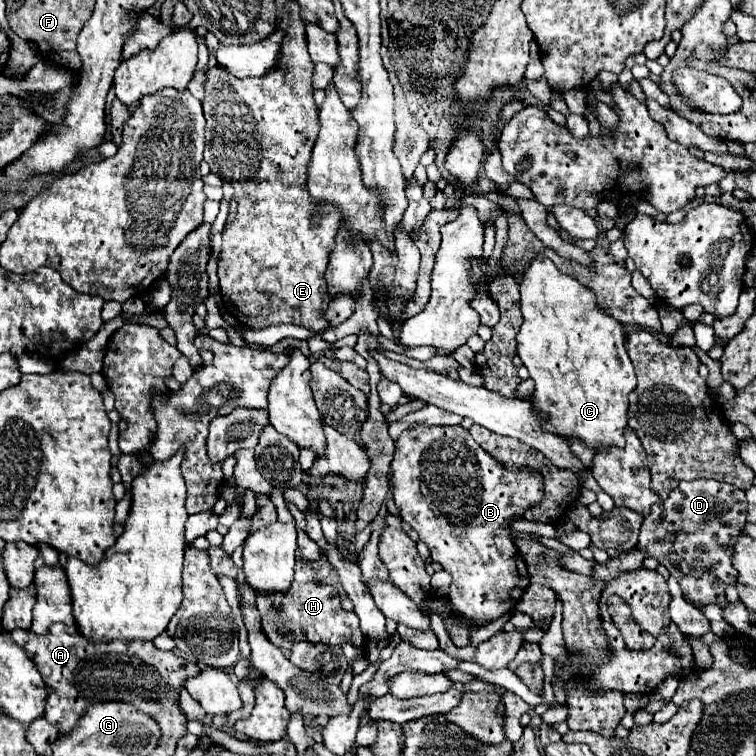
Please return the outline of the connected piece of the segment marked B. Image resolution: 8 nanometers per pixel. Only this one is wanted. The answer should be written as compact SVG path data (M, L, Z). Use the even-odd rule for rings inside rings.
M410 426L396 440L392 470L394 502L400 518L418 532L418 538L430 548L430 558L452 576L452 586L446 596L446 602L452 608L452 616L446 620L448 634L456 646L468 646L470 632L512 612L530 584L526 564L524 560L520 562L520 554L514 546L510 524L520 520L528 506L536 506L536 502L540 502L544 496L544 482L536 472L514 472L500 466L496 458L482 450L462 426Z

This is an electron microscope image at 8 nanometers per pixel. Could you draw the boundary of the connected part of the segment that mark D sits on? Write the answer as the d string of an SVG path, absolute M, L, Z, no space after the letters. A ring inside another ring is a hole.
M712 478L680 482L680 486L672 490L670 498L652 506L650 514L644 518L638 546L644 546L648 556L668 568L682 586L686 600L700 610L702 606L718 604L718 596L722 596L728 586L736 584L732 546L736 544L736 538L744 534L746 518L748 502L744 492L736 490L736 486ZM724 514L728 514L726 520ZM672 532L680 534L680 538L676 538L676 542L664 542Z

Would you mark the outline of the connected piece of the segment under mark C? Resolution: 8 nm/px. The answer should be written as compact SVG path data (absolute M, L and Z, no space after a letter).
M536 254L536 258L522 274L520 310L524 324L518 332L518 356L528 368L530 378L536 382L532 406L548 414L544 430L566 438L578 436L590 448L612 444L624 446L622 430L628 424L628 394L636 388L636 376L634 366L626 354L626 336L622 324L596 304L596 294L592 294L592 290L588 290L576 278L560 272L544 254Z

